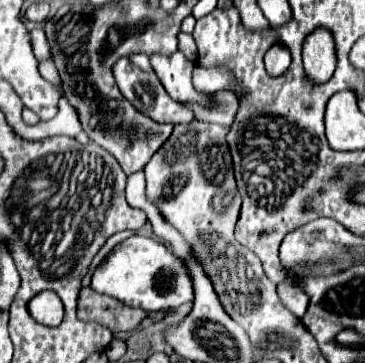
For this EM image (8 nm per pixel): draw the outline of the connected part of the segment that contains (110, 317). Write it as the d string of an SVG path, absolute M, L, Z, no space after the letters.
M91 287L81 289L79 305L77 305L77 317L81 321L97 321L109 327L113 333L119 333L119 331L137 329L147 315L149 315L147 311L125 305L109 295L101 295Z

